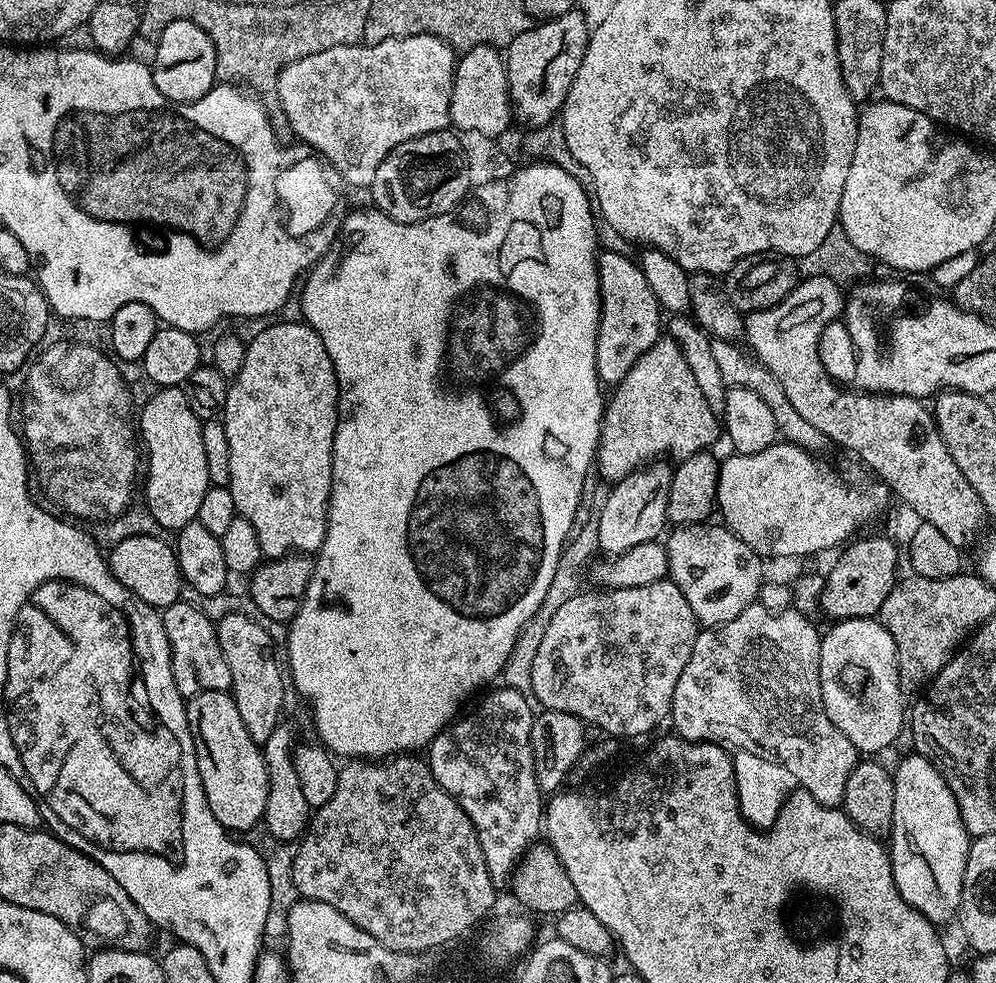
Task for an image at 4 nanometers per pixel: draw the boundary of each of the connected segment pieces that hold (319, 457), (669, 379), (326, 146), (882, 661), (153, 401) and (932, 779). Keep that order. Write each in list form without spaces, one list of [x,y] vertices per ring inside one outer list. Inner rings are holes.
[[[303,322],[297,324],[272,324],[264,328],[253,340],[247,341],[246,362],[242,362],[242,370],[231,377],[226,394],[226,406],[222,423],[226,430],[226,442],[230,442],[230,482],[228,488],[234,494],[234,506],[237,513],[258,530],[258,546],[262,546],[265,557],[275,558],[289,554],[315,554],[319,552],[326,538],[328,529],[328,503],[332,493],[332,471],[334,470],[334,434],[340,417],[340,383],[334,370],[334,362],[330,362],[330,354],[326,354],[326,346],[322,346],[322,338],[310,325]]]
[[[661,338],[630,366],[626,378],[615,385],[613,396],[607,397],[604,405],[604,419],[600,421],[600,445],[596,447],[595,467],[604,482],[615,482],[626,478],[630,473],[643,468],[645,464],[671,458],[679,462],[694,454],[711,449],[716,435],[721,435],[722,424],[710,410],[702,394],[702,386],[698,386],[690,366],[686,366],[686,358],[682,358],[682,350],[670,338]]]
[[[426,33],[398,37],[377,45],[361,42],[334,46],[284,65],[274,96],[280,99],[280,108],[297,138],[305,140],[314,151],[321,152],[316,154],[329,165],[332,163],[346,183],[368,190],[374,182],[374,174],[378,174],[378,166],[382,166],[382,158],[386,158],[394,146],[402,146],[402,142],[410,142],[410,138],[422,134],[443,132],[449,127],[457,59],[457,53],[447,41]]]
[[[853,616],[851,620],[837,620],[831,627],[829,632],[823,633],[820,641],[820,689],[824,709],[830,722],[834,722],[834,726],[854,742],[857,753],[880,754],[876,752],[892,748],[906,709],[906,693],[900,689],[898,678],[894,638],[890,638],[890,630],[886,630],[876,618],[863,620]]]
[[[180,386],[160,388],[154,394],[152,392],[138,413],[138,432],[143,447],[144,444],[148,447],[148,484],[146,480],[142,488],[148,516],[166,530],[178,530],[196,519],[198,506],[202,506],[202,498],[206,498],[206,490],[210,487],[206,474],[206,449],[202,446],[202,421],[194,414],[187,391]]]
[[[919,754],[905,755],[900,762],[901,764],[894,768],[892,777],[894,782],[894,822],[890,837],[890,855],[894,886],[898,886],[900,897],[914,910],[918,910],[918,914],[925,916],[931,924],[943,926],[951,916],[953,919],[960,911],[970,837],[968,831],[964,829],[958,802],[954,798],[950,786],[931,762]]]

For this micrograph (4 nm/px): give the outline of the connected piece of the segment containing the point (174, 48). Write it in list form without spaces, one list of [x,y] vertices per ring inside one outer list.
[[[189,20],[170,22],[170,26],[160,31],[155,44],[156,57],[150,60],[154,86],[158,86],[158,90],[162,90],[164,97],[172,104],[198,102],[198,98],[205,96],[217,83],[216,47],[206,34],[206,30],[202,30],[194,22]]]

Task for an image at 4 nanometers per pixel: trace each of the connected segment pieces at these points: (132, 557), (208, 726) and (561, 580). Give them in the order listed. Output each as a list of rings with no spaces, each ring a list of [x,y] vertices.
[[[136,536],[125,538],[110,548],[106,559],[108,569],[126,586],[126,590],[133,592],[142,602],[150,607],[163,610],[170,607],[175,600],[181,599],[182,577],[176,549],[167,539],[152,536]]]
[[[206,690],[197,696],[187,697],[186,707],[188,710],[188,725],[192,731],[194,738],[194,750],[198,758],[198,774],[202,778],[202,786],[206,794],[206,802],[210,806],[210,810],[214,814],[214,818],[218,818],[220,825],[229,833],[240,834],[236,832],[248,832],[255,824],[259,825],[264,819],[264,811],[266,810],[266,798],[268,797],[268,775],[266,774],[266,762],[264,761],[264,753],[261,745],[255,744],[250,738],[250,730],[246,730],[246,725],[242,722],[241,716],[238,715],[238,706],[232,701],[228,692],[219,692],[218,690]]]
[[[603,487],[598,490],[592,490],[590,498],[585,501],[582,517],[571,531],[568,532],[568,538],[564,545],[564,552],[560,556],[560,565],[554,574],[554,582],[550,582],[550,590],[546,590],[546,598],[542,598],[542,606],[534,610],[530,622],[522,626],[518,638],[514,642],[514,650],[506,658],[504,668],[501,670],[498,680],[503,687],[518,690],[518,694],[526,697],[532,696],[532,683],[534,682],[534,658],[538,654],[538,645],[542,642],[542,637],[546,635],[546,629],[554,619],[554,614],[569,598],[574,598],[576,593],[581,591],[580,584],[580,564],[587,565],[588,552],[596,552],[598,548],[598,518],[600,517],[600,508],[606,502],[607,491]]]

